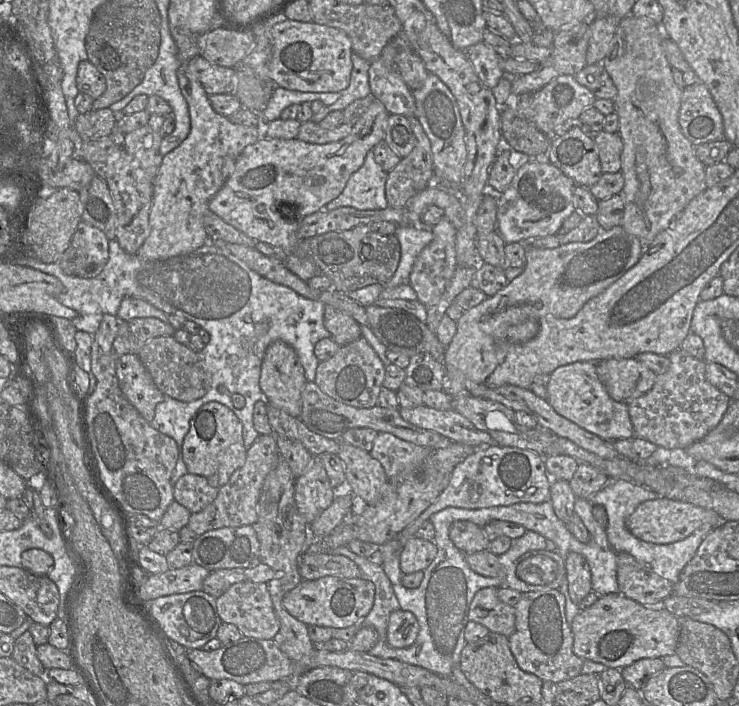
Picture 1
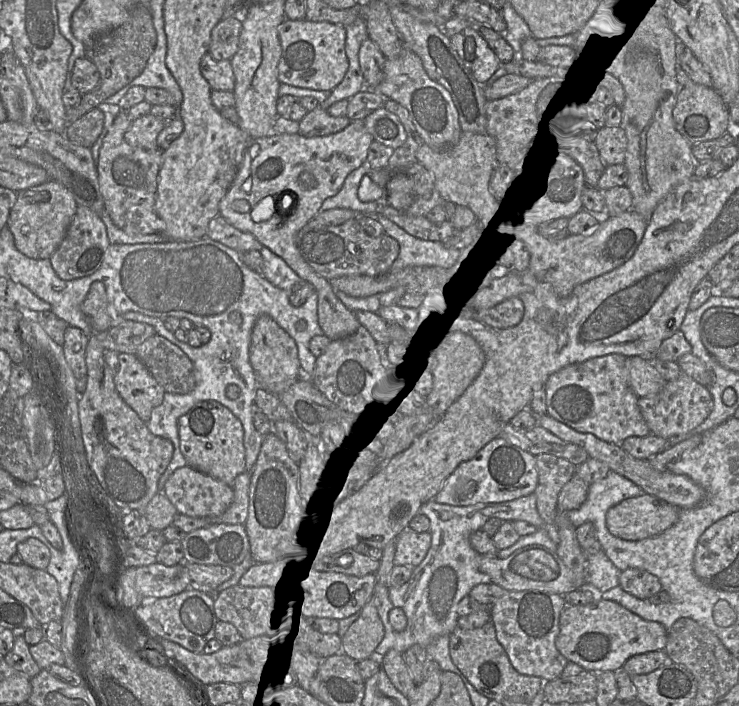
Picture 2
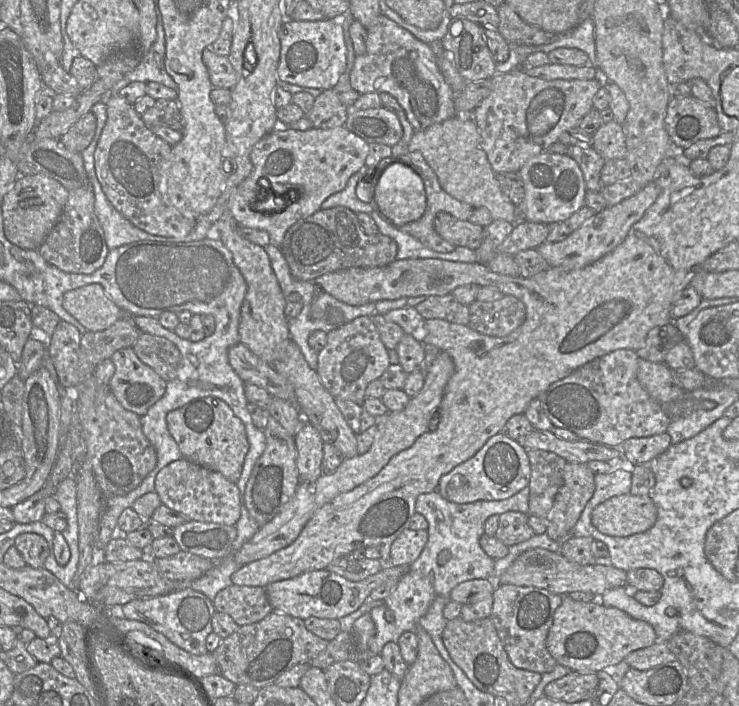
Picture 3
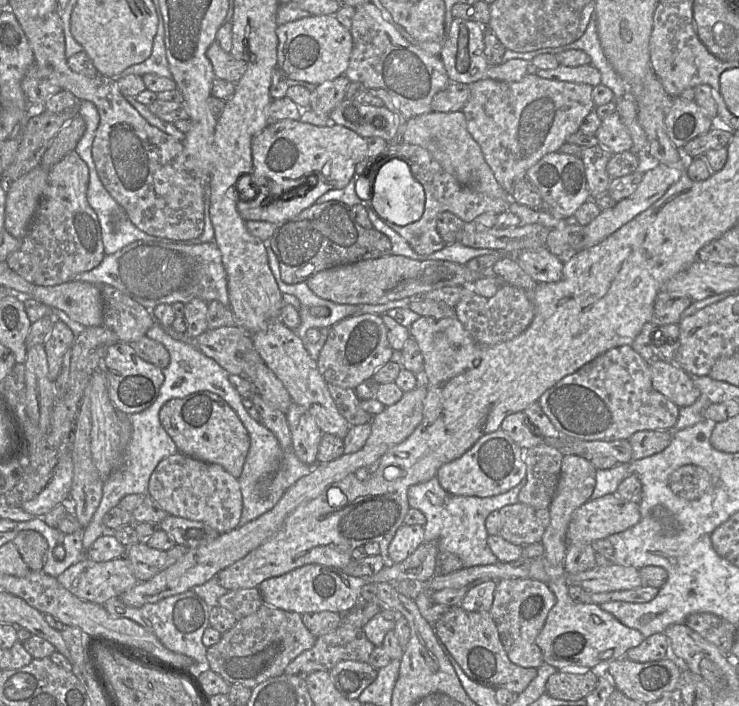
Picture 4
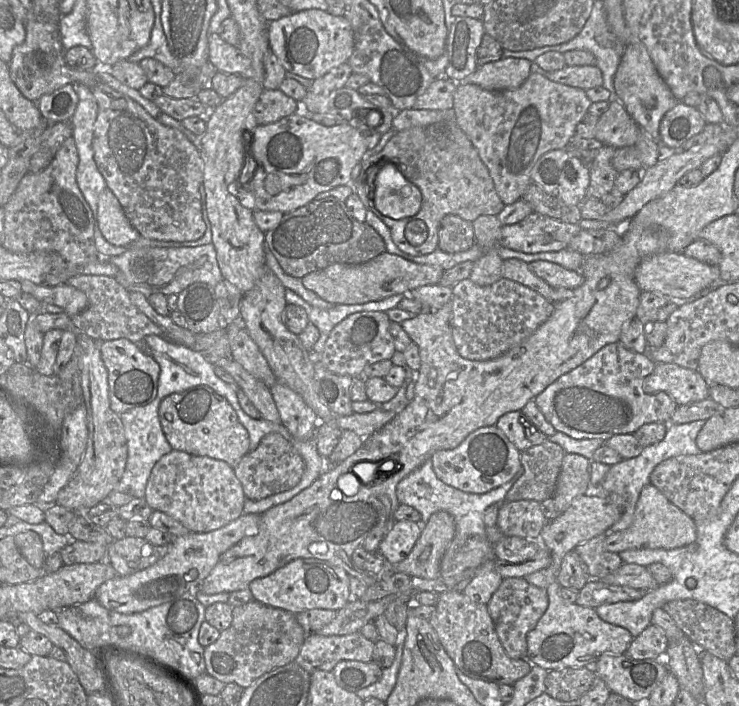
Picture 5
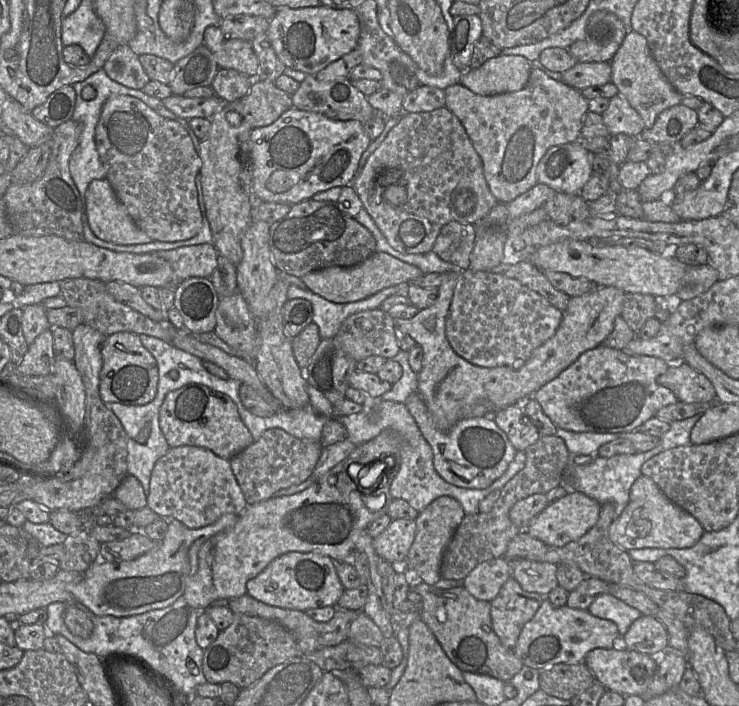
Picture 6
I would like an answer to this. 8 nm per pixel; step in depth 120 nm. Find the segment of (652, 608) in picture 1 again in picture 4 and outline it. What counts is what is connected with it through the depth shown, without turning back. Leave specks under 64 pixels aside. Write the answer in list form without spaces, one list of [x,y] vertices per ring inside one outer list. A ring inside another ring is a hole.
[[[564,576],[551,578],[547,586],[555,595],[556,603],[536,637],[545,663],[557,669],[597,668],[600,671],[611,661],[626,656],[630,648],[638,646],[645,639],[640,631],[624,625],[598,604],[574,602],[568,594]]]

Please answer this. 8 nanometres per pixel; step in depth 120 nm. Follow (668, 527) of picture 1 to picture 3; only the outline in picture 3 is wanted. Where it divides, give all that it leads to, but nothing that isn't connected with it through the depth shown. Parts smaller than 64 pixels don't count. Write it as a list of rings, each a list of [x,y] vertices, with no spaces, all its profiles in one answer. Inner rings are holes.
[[[622,494],[598,504],[591,515],[593,526],[610,536],[630,536],[650,529],[656,522],[657,508],[649,495]]]

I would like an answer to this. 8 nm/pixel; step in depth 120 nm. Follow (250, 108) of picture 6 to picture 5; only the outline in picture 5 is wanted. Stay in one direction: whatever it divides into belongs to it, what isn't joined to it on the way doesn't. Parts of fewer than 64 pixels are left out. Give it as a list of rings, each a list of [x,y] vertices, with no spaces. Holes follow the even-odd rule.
[[[264,89],[255,105],[254,116],[258,125],[267,125],[295,114],[298,108],[297,101],[279,89]]]

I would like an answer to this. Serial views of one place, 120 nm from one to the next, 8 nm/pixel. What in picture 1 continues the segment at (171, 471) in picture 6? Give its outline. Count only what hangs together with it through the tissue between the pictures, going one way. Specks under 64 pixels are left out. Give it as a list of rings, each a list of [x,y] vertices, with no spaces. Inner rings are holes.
[[[187,473],[173,486],[174,500],[191,513],[203,510],[217,497],[220,487],[213,486],[201,475]]]

